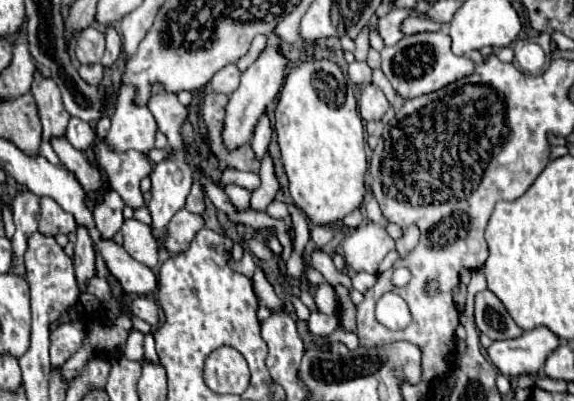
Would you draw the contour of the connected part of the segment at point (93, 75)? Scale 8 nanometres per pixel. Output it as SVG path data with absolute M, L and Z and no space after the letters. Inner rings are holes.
M92 63L92 65L80 65L80 77L86 81L86 83L92 83L92 85L98 85L102 81L102 65L100 63Z

